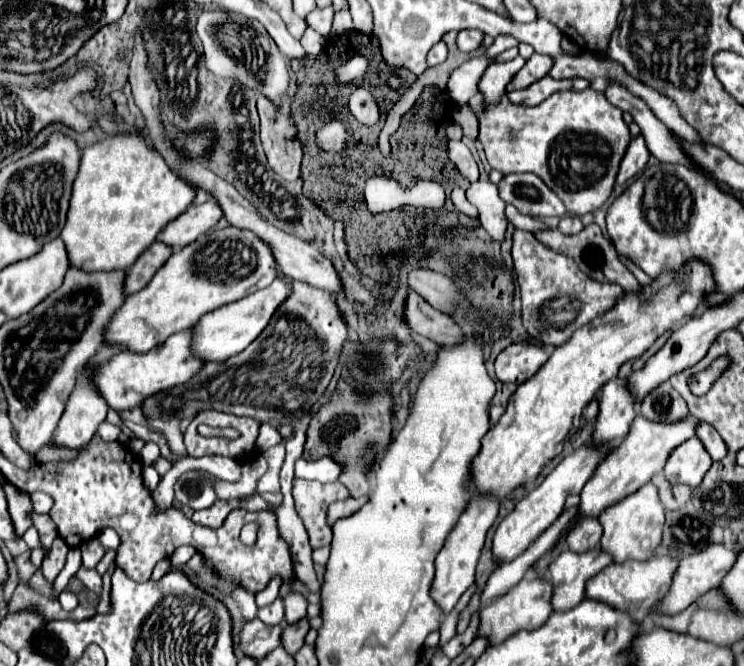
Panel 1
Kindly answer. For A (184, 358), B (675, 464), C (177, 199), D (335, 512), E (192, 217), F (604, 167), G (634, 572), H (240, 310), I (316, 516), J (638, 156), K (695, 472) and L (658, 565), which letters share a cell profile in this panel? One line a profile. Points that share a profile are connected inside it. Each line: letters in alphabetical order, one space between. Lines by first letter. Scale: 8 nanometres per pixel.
A
B K
C
D
E
F
G L
H
I
J

